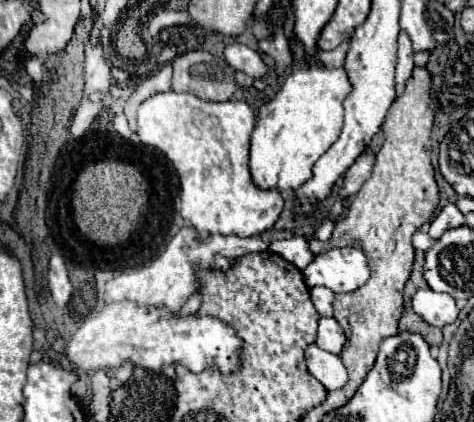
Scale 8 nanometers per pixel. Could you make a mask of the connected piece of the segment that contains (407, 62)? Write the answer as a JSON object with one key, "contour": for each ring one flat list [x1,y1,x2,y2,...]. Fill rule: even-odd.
{"contour":[[405,31,399,33,399,61,397,61,397,75,395,75,395,83,397,83,397,93,403,93,403,85,407,81,407,77,411,75,413,69,413,47,411,47,411,39]]}

